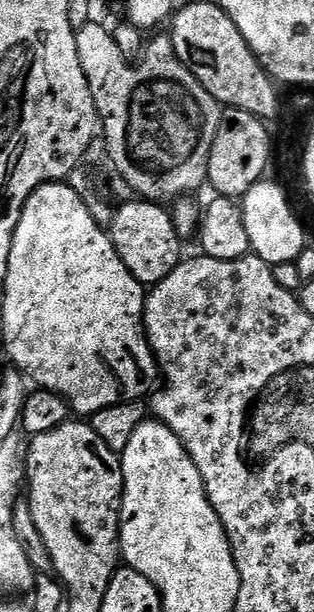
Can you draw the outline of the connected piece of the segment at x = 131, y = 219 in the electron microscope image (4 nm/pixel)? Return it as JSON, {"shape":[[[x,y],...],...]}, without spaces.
{"shape":[[[144,199],[132,200],[116,208],[109,234],[127,269],[142,285],[152,287],[165,279],[181,263],[183,241],[175,231],[170,212],[162,204]]]}

